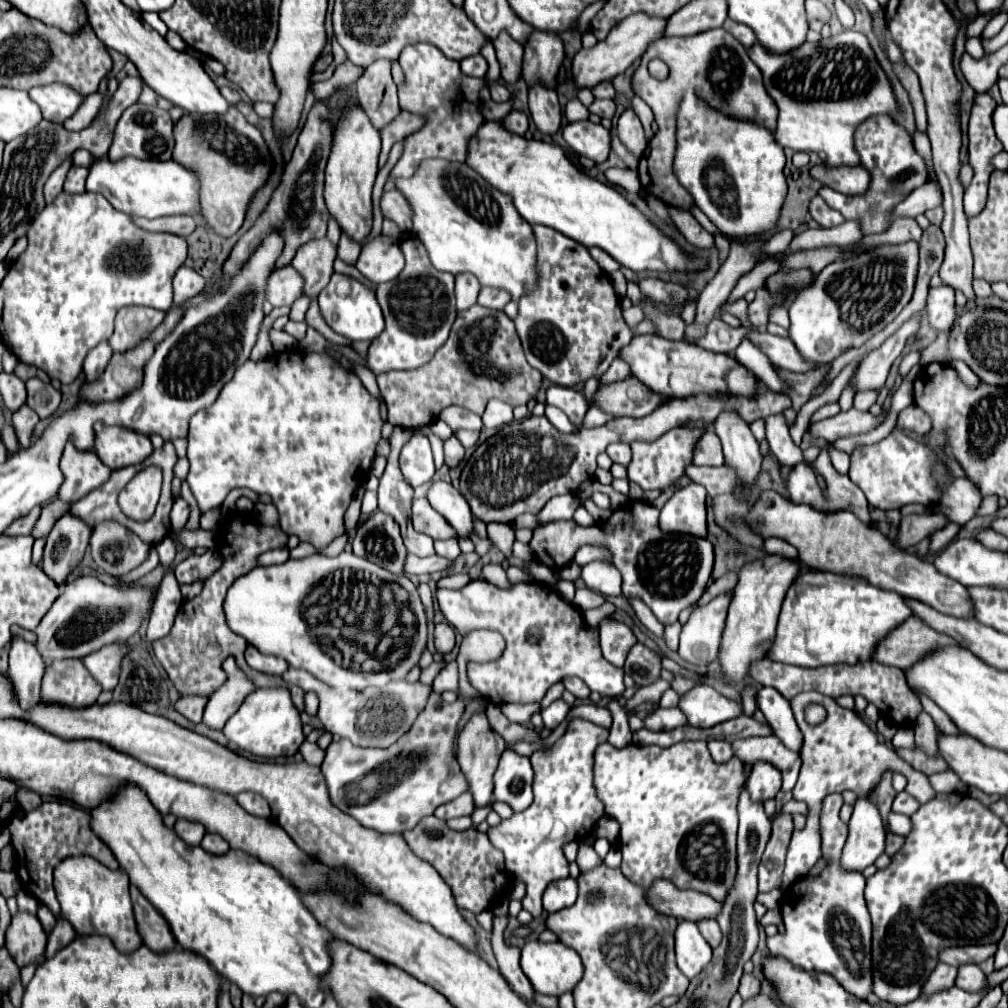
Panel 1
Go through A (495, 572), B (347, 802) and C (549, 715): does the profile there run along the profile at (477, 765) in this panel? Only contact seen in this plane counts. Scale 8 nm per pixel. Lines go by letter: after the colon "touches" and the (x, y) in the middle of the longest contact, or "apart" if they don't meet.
A: apart
B: touches (463, 773)
C: apart

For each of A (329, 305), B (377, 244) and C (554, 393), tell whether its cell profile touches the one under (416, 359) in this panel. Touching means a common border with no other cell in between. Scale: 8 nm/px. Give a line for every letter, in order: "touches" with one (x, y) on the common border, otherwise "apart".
A: touches (382, 316)
B: touches (403, 266)
C: apart

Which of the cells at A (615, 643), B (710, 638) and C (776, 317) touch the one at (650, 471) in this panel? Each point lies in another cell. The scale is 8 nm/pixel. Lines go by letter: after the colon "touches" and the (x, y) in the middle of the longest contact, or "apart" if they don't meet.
A: apart
B: apart
C: apart

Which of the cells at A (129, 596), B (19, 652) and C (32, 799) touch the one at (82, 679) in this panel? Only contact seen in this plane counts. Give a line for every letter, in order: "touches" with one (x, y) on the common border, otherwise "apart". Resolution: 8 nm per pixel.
A: touches (63, 659)
B: touches (40, 684)
C: apart

